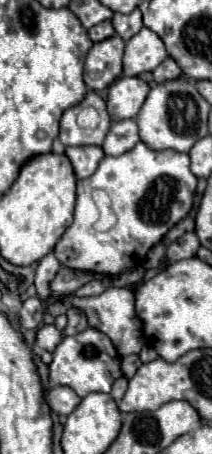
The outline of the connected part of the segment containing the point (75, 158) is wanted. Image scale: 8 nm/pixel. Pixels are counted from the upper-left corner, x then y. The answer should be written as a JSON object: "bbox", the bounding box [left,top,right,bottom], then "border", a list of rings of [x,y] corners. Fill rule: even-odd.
{"bbox":[66,146,104,178],"border":[[[70,146],[66,148],[66,156],[72,162],[76,178],[88,178],[98,168],[98,162],[104,158],[100,146]]]}

